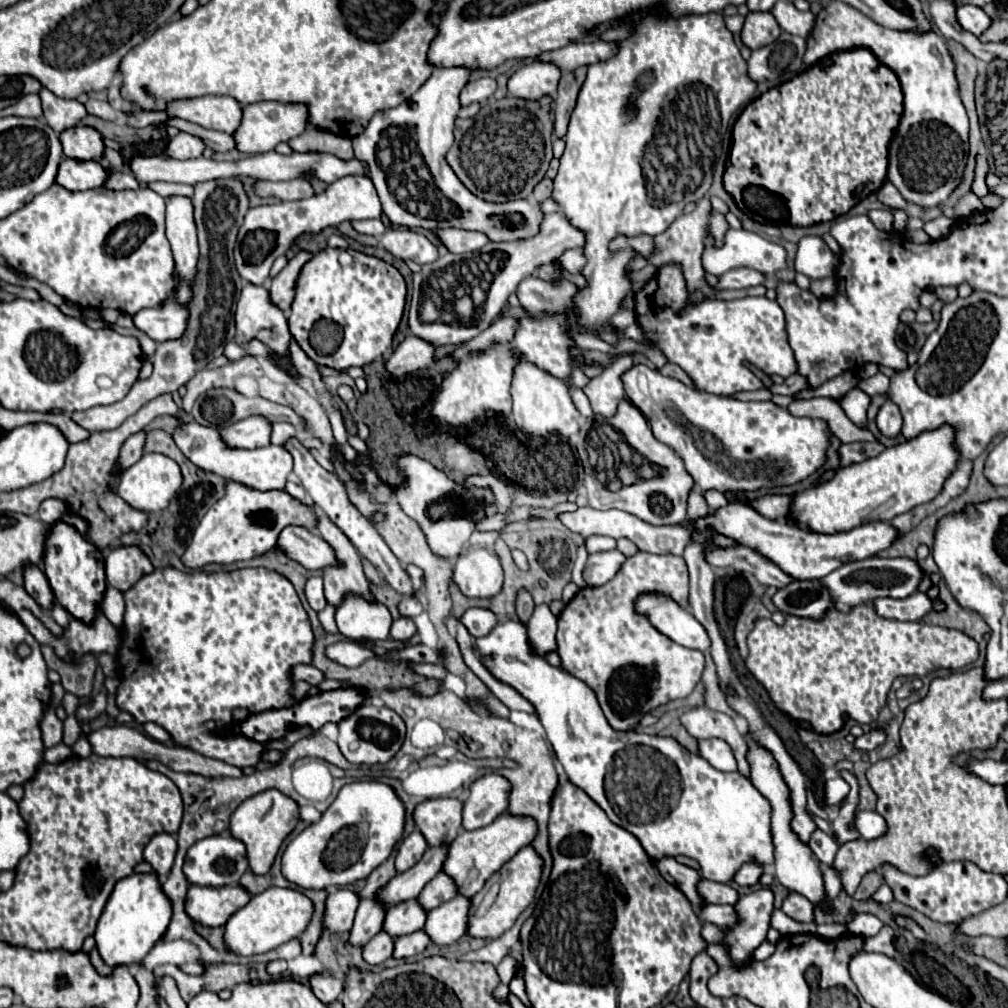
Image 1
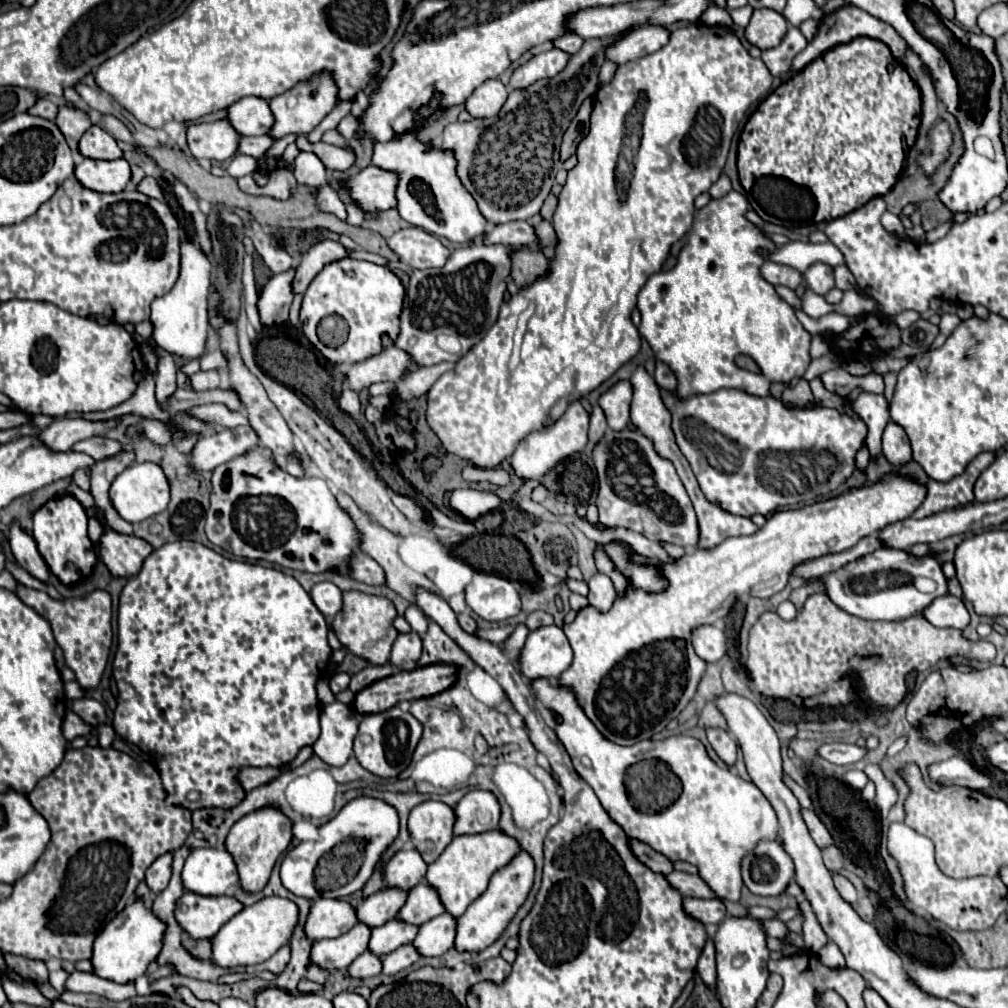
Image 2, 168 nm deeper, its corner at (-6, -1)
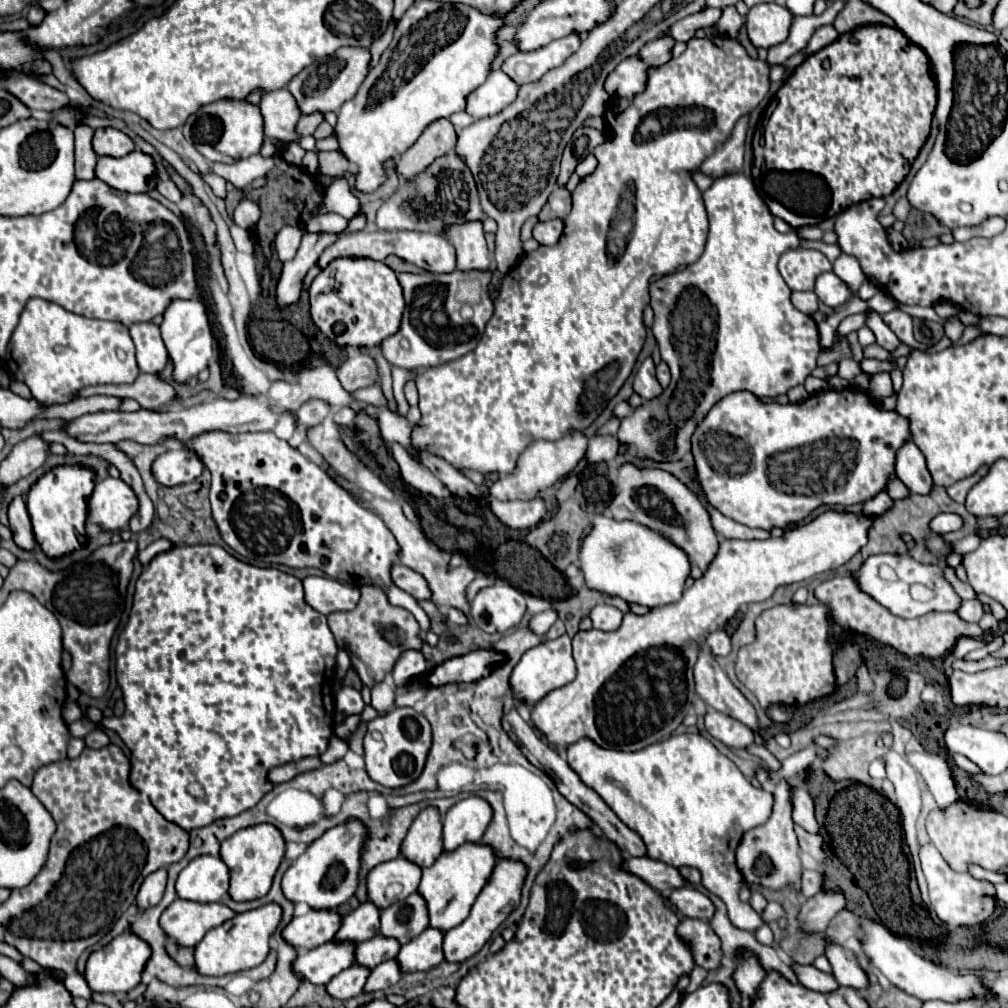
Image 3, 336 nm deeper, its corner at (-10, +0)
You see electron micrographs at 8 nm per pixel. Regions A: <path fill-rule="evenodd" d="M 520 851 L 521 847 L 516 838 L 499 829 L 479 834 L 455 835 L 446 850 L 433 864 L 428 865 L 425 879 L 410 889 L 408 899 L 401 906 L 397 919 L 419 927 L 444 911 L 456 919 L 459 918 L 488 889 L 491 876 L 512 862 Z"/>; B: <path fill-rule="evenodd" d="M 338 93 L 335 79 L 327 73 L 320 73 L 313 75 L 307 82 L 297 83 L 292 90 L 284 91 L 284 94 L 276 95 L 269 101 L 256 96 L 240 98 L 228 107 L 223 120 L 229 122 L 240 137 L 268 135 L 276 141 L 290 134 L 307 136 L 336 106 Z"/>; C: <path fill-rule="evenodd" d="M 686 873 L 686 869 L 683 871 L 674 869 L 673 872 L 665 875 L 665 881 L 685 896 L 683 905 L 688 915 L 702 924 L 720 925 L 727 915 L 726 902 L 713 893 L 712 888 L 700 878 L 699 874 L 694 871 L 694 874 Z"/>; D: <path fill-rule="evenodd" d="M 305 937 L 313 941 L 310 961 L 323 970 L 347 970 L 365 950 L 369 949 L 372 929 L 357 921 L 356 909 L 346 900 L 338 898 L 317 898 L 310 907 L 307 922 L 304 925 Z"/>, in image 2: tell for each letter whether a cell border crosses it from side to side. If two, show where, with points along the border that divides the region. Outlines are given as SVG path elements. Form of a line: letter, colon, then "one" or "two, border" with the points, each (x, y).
A: two, border (424, 880), (436, 891), (445, 910)
B: two, border (269, 101), (268, 106), (273, 121), (266, 132), (267, 134)
C: two, border (685, 897), (701, 898), (716, 897)
D: two, border (357, 921), (348, 931), (336, 937), (322, 938), (314, 942)

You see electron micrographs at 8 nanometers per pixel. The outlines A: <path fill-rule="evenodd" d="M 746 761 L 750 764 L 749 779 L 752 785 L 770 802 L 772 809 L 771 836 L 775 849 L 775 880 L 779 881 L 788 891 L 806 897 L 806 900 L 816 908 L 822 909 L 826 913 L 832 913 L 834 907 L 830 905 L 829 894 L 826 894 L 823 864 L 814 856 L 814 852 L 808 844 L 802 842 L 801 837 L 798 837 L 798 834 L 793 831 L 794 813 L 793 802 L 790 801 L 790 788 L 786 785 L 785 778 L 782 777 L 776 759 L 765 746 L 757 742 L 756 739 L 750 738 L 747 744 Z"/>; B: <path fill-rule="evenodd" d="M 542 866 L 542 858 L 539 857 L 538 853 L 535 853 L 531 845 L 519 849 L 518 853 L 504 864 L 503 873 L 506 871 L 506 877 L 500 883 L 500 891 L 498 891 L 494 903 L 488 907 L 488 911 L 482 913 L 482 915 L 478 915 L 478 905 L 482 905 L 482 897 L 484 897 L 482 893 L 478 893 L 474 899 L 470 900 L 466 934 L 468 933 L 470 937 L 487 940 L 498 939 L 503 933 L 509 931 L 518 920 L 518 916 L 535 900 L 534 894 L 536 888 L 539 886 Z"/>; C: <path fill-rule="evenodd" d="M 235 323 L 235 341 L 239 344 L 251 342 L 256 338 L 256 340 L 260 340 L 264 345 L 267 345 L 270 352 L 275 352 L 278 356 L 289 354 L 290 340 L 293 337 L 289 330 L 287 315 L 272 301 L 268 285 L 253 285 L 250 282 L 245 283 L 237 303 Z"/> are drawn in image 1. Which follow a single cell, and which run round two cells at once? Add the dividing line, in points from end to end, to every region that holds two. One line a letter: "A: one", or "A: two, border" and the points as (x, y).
A: one
B: one
C: one

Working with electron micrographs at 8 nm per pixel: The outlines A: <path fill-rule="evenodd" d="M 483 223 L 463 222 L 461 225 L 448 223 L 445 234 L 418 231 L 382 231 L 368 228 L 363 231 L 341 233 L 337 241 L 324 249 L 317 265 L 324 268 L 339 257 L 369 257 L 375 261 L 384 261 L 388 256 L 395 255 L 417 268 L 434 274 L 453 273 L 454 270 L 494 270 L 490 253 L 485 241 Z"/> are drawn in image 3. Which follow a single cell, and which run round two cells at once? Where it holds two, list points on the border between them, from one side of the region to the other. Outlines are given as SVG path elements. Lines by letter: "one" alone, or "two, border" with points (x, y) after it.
A: two, border (443, 235), (455, 251), (456, 269)

